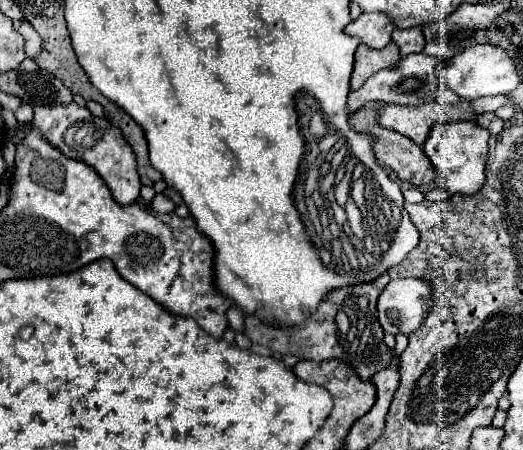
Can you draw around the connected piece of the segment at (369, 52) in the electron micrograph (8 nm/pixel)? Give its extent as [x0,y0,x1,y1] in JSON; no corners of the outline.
[350,43,400,89]

